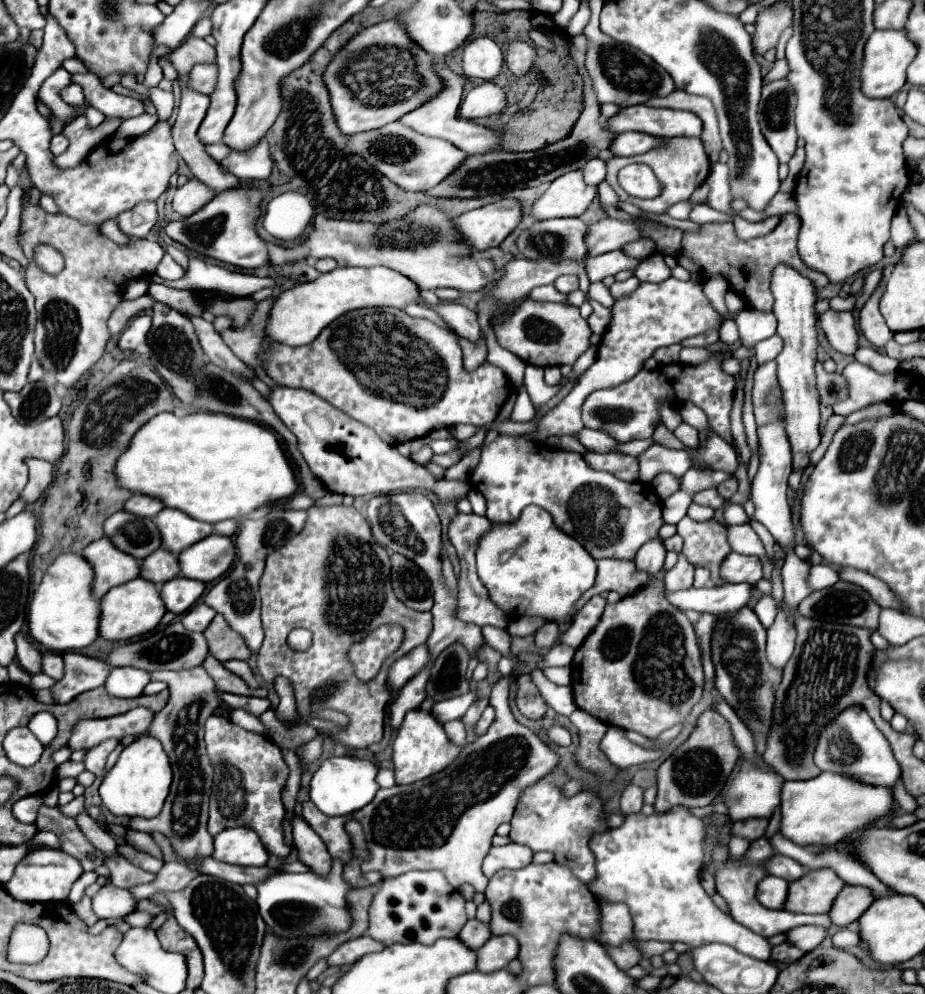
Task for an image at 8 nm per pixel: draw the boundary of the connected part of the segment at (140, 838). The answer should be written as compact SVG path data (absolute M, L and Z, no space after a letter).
M128 830L128 834L126 834L126 842L128 842L128 844L132 844L132 846L136 846L138 850L144 850L144 852L148 852L148 854L156 856L158 860L162 860L160 846L152 840L152 836L150 836L150 834L136 832L136 830Z

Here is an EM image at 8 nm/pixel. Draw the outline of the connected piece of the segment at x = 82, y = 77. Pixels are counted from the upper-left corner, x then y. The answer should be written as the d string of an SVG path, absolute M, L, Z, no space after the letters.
M92 72L72 74L72 82L82 86L82 90L86 94L86 100L90 102L90 106L94 106L96 110L100 110L106 118L128 120L128 118L144 114L144 104L140 100L116 94L114 90L102 86L100 80Z

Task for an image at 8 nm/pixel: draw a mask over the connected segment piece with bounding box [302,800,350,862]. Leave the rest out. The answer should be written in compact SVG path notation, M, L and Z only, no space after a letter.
M306 800L302 804L302 818L314 828L314 832L322 838L332 858L340 858L342 862L350 860L350 844L348 834L344 830L344 822L348 822L348 816L324 816L312 800Z

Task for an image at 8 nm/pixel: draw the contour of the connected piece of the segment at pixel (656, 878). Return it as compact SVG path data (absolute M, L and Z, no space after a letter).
M676 806L664 814L632 814L620 828L596 834L590 850L596 856L598 878L590 884L594 896L624 902L630 906L634 930L640 940L684 942L690 948L720 942L738 952L768 960L772 944L738 924L730 914L720 910L700 884L700 868L704 862L706 824L692 816L684 806Z

